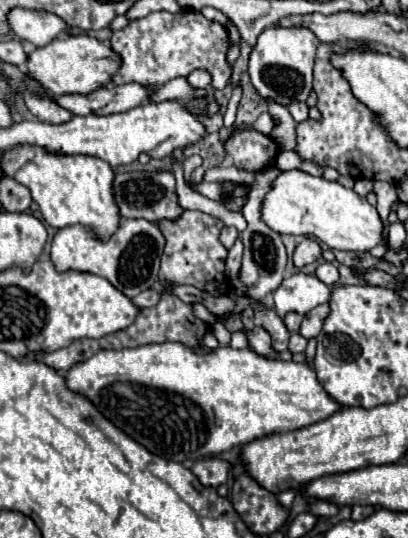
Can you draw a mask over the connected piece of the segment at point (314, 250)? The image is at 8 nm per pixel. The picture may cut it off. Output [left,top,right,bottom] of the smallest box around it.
[294,239,322,267]

